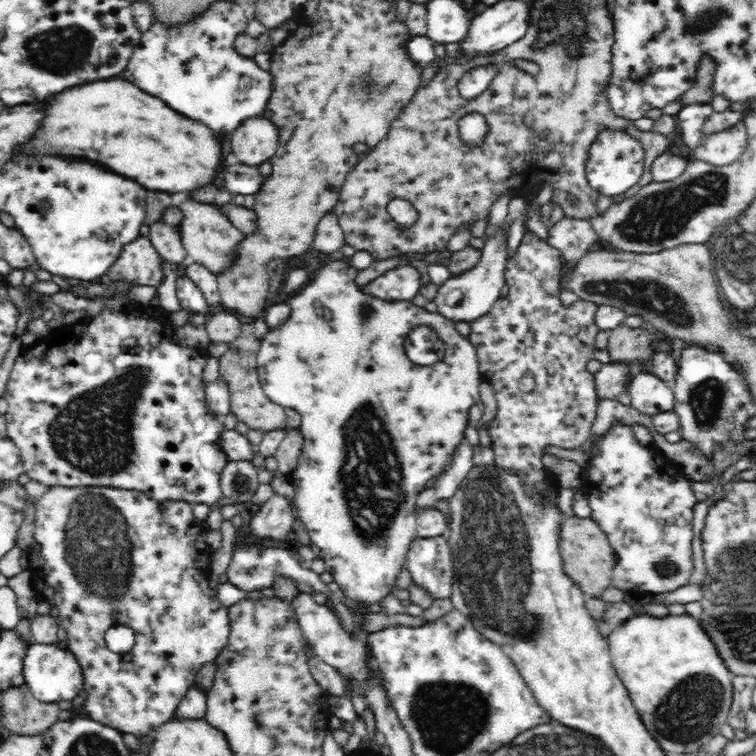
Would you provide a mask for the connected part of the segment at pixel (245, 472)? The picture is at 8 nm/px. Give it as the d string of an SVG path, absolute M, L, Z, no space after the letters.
M228 460L219 474L223 496L239 503L250 501L259 485L257 471L251 461Z

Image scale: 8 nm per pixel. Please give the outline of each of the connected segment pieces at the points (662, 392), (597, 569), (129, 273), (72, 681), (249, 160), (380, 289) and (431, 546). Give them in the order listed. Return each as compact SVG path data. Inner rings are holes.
M638 370L629 380L627 393L630 395L630 408L644 415L652 417L674 411L675 394L671 383L650 371Z
M572 514L565 517L563 524L560 524L560 540L558 542L560 542L558 548L560 548L564 574L568 574L584 594L600 598L604 588L610 586L612 568L615 565L613 547L606 534L600 530L594 519L580 518Z
M140 236L124 247L105 276L136 281L138 285L159 286L164 280L161 262L162 258L149 237Z
M31 642L23 658L22 674L31 693L42 702L58 703L74 700L84 694L83 673L77 658L67 649L60 649L54 644Z
M247 120L232 136L230 146L240 164L260 166L276 152L276 127L268 120Z
M401 264L372 282L361 287L361 291L384 302L408 301L419 293L420 273L412 264Z
M446 535L414 539L405 568L409 570L413 583L429 592L433 599L451 598L456 574Z

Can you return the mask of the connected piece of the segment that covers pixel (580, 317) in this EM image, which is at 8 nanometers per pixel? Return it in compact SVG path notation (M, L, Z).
M527 230L515 254L510 256L505 262L505 283L509 287L507 296L496 300L496 304L492 306L488 314L471 321L469 323L471 331L467 336L476 349L482 379L492 385L498 405L496 417L488 426L488 433L492 440L491 448L495 457L494 466L504 469L505 471L512 472L520 481L521 487L525 492L527 492L530 499L535 500L537 503L544 502L549 504L559 504L558 492L560 492L560 490L558 490L558 484L554 484L557 476L550 469L546 470L546 466L544 466L542 458L544 458L546 450L548 450L548 448L552 448L552 446L554 446L554 448L562 448L562 450L575 450L581 448L585 443L588 443L588 438L592 436L592 430L595 424L595 419L597 418L597 411L601 400L596 382L592 380L592 378L594 378L594 374L591 374L586 369L588 360L595 358L594 349L596 344L594 342L596 342L595 336L599 331L593 321L596 304L580 300L579 298L573 304L570 304L570 306L564 306L561 303L559 298L560 290L557 285L560 260L562 260L562 256L558 250L552 248L548 242L540 239L540 237L537 237L534 233Z

